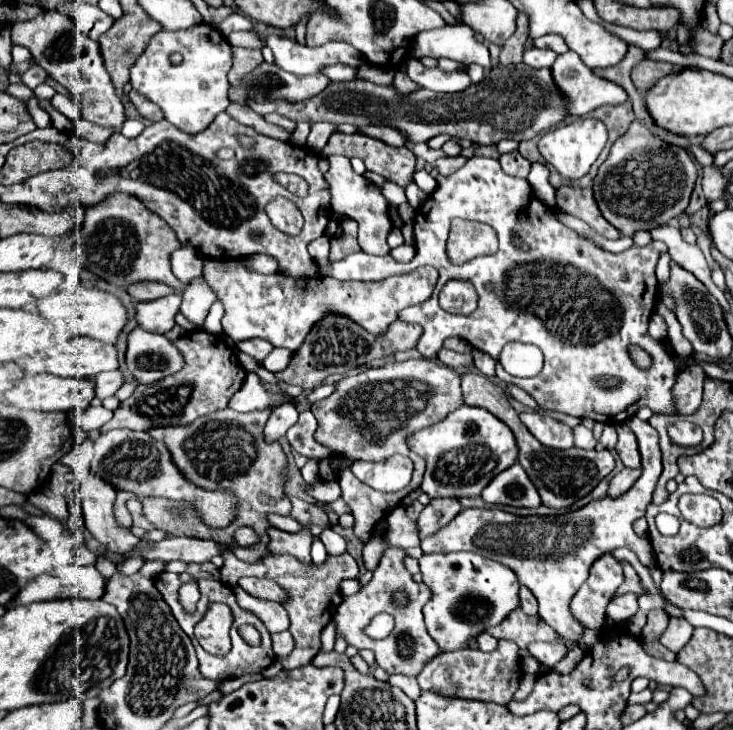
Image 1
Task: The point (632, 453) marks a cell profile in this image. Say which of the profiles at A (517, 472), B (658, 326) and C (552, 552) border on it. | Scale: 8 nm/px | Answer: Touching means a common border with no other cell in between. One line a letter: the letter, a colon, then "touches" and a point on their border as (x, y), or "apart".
A: apart
B: apart
C: touches (637, 442)

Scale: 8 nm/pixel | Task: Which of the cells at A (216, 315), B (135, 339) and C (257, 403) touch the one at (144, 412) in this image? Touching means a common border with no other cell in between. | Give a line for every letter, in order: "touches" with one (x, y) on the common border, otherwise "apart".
A: touches (212, 333)
B: touches (169, 375)
C: touches (237, 390)

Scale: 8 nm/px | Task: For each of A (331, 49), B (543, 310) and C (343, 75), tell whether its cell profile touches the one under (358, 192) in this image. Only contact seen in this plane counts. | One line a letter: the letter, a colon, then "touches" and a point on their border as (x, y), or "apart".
A: apart
B: touches (374, 254)
C: apart

